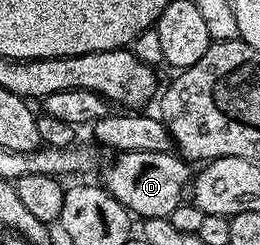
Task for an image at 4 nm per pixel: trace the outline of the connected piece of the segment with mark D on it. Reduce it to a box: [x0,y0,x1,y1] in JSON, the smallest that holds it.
[101,152,192,219]

